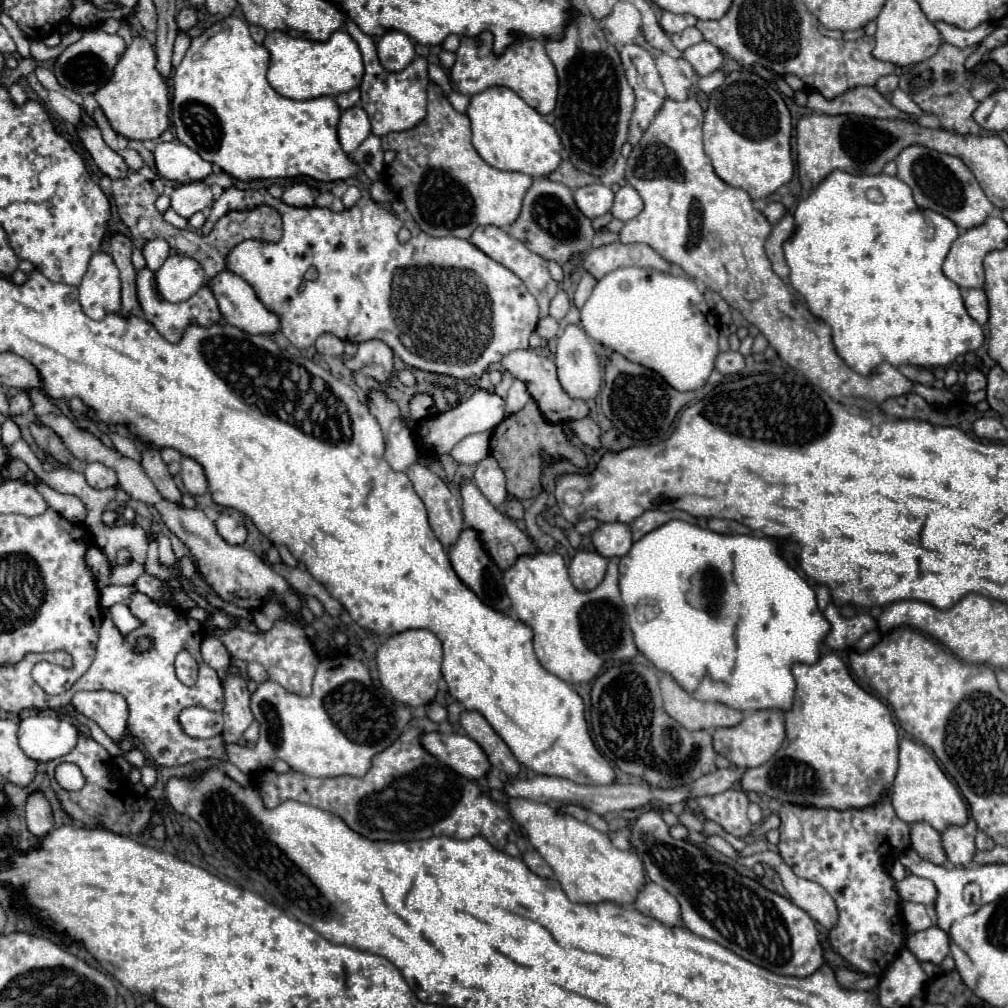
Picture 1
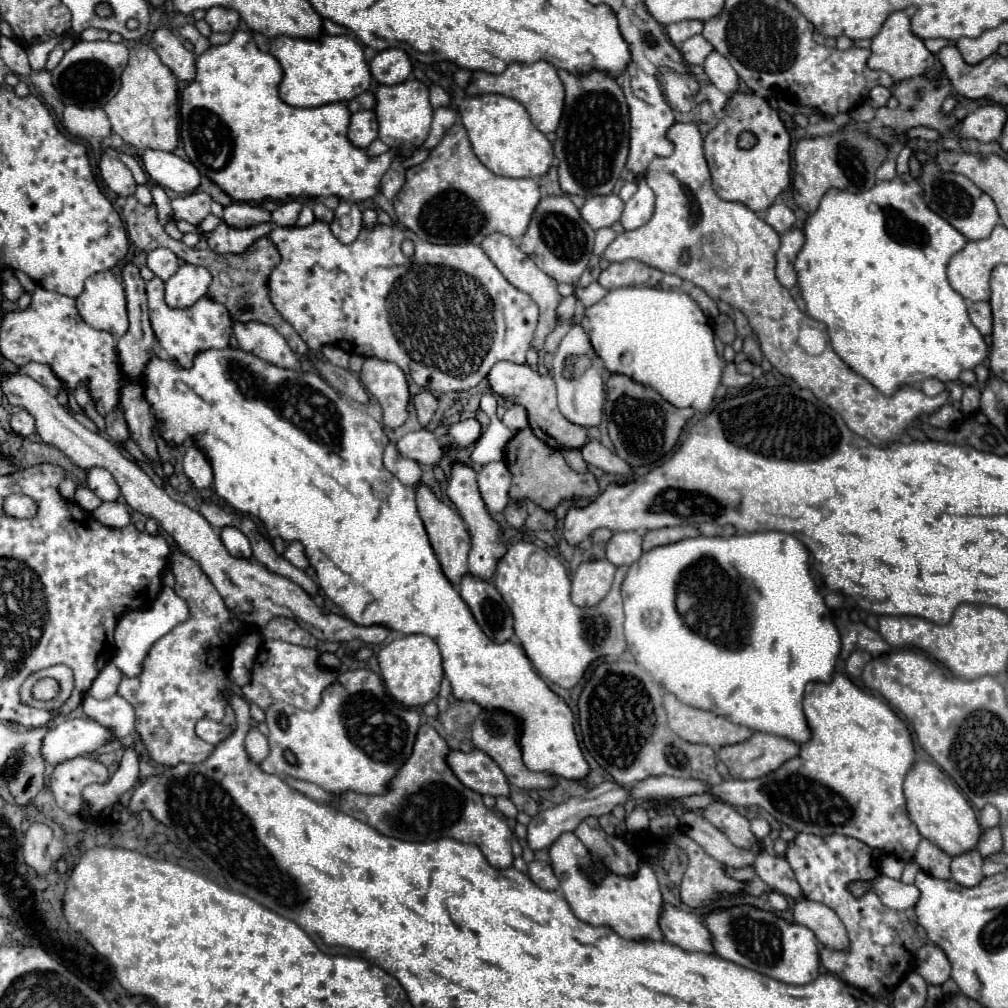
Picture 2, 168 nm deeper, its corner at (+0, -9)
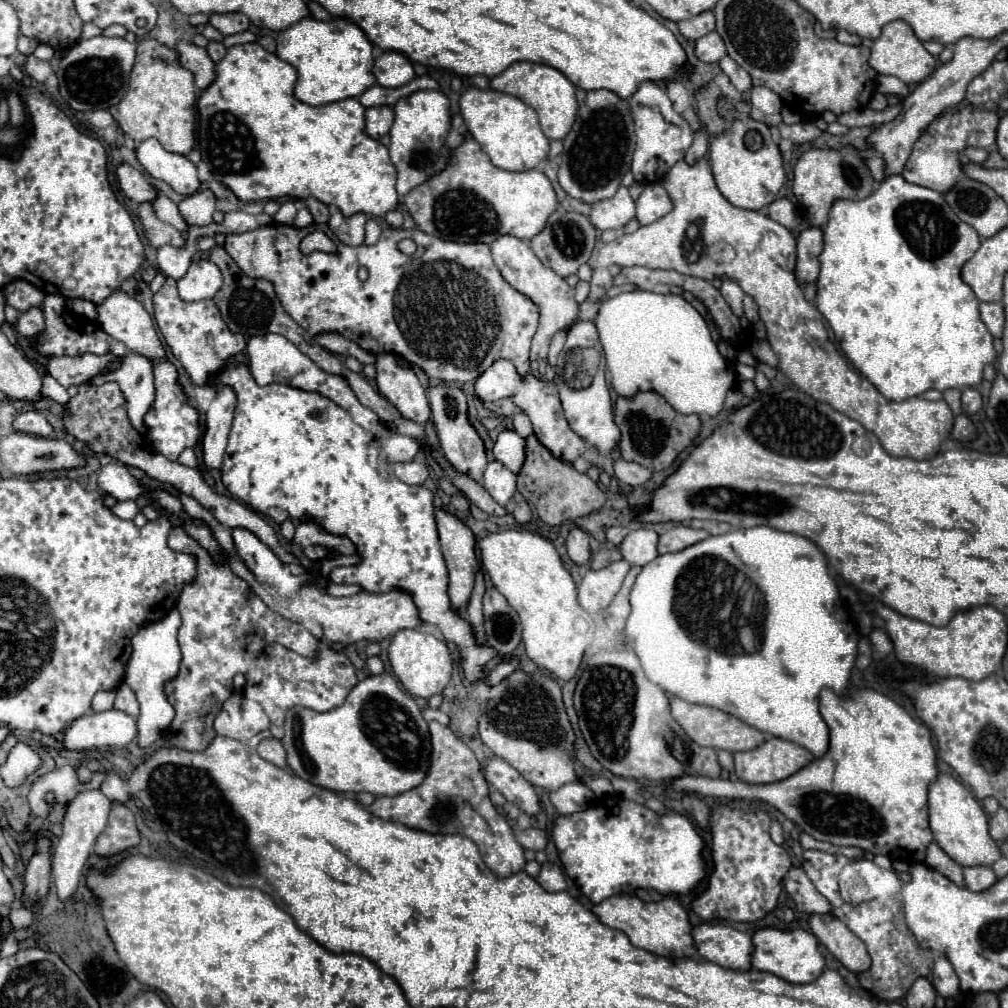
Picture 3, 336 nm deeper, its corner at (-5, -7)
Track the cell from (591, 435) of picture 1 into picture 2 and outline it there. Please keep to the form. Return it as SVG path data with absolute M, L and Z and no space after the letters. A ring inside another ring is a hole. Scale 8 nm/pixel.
M592 440L588 442L584 448L582 448L582 456L584 460L588 462L588 466L596 466L604 472L612 472L612 474L624 474L628 476L632 470L630 470L630 464L624 462L616 452L604 448L598 440Z

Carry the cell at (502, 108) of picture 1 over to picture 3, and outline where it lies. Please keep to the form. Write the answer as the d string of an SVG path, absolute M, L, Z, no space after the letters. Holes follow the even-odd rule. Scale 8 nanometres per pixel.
M471 86L459 100L460 114L491 162L501 170L525 172L537 168L549 156L549 140L541 132L537 112L523 100L497 90L479 90Z

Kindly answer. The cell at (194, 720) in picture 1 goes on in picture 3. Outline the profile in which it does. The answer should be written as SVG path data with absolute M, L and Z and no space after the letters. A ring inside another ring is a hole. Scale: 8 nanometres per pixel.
M235 692L223 704L223 710L217 714L213 726L219 736L229 736L245 742L251 738L251 730L255 736L259 730L269 728L269 718L257 702L251 702L241 692Z

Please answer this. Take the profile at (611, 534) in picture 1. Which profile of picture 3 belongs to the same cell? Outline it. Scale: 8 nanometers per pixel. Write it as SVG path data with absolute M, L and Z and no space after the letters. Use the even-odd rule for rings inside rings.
M637 528L625 536L619 550L629 564L645 566L647 562L651 562L657 556L657 538L659 536L655 530Z

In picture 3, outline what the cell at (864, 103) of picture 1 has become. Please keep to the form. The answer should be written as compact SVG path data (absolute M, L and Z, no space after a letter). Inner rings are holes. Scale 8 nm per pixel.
M965 148L963 150L963 158L969 160L969 162L977 162L977 164L983 164L985 158L987 158L987 152L983 148Z

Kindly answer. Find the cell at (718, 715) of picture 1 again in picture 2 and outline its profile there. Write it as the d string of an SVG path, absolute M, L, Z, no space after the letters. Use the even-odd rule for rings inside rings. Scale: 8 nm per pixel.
M672 694L664 696L664 708L668 712L670 728L692 744L706 744L712 748L722 748L728 744L744 742L752 736L752 730L738 726L724 716L698 710L682 704Z

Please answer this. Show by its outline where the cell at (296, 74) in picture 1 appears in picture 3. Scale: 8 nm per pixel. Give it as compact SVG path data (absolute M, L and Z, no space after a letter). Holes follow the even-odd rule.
M303 18L277 36L277 56L297 70L295 98L311 106L357 98L371 88L375 84L371 50L373 46L365 34L345 18L333 22Z

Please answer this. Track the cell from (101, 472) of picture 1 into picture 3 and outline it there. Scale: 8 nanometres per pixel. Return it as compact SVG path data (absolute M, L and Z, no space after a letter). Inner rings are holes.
M107 464L99 470L97 486L101 492L111 494L115 500L135 500L143 486L139 480L121 464Z

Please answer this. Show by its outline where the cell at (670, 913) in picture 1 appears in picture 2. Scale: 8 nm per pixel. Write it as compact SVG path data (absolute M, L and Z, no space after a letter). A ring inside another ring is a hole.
M664 904L660 928L664 932L664 938L682 950L704 954L714 952L710 930L704 926L702 918L692 912L680 910L672 904Z

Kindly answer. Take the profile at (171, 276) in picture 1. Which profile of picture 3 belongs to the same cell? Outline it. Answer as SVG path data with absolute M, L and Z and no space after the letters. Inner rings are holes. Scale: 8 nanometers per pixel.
M197 260L189 266L187 274L181 280L177 280L179 298L185 302L213 298L221 284L223 278L219 268L209 260Z

